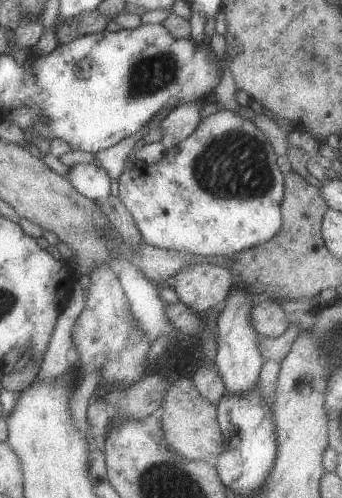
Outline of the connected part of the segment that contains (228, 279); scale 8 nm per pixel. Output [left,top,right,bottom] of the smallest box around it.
[173,261,235,315]

